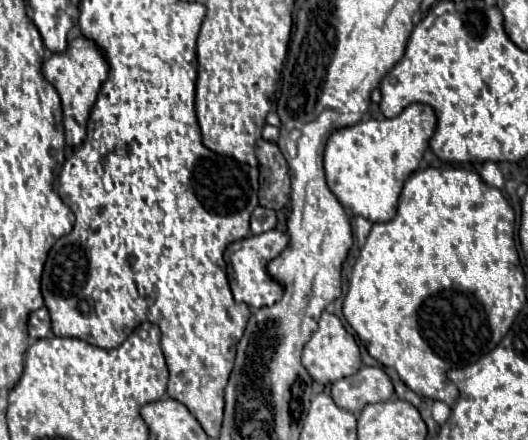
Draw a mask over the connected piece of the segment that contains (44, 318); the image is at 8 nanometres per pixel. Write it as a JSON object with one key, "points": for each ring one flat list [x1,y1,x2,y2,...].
{"points":[[46,307,36,309,28,319,28,335,32,341,50,335,50,315]]}

